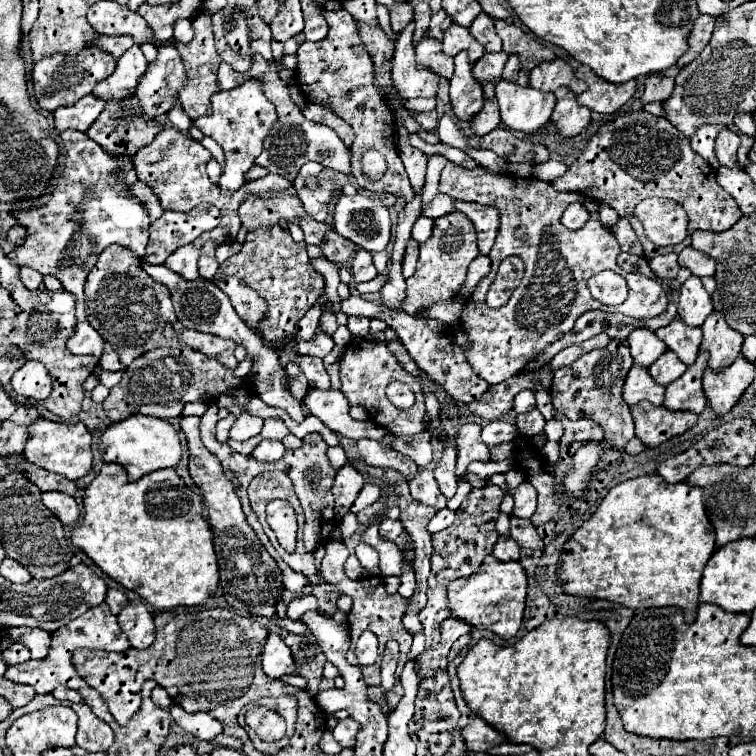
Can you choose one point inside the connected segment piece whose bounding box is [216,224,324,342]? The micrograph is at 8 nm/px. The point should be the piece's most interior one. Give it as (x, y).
(278, 268)

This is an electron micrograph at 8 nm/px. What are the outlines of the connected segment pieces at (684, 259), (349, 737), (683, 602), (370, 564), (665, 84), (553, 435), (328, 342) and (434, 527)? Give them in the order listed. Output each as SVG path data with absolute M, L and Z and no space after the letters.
M692 246L690 248L684 248L682 252L680 252L680 266L684 266L684 268L688 268L694 276L698 276L698 278L704 278L704 276L714 276L714 266L716 266L716 262L714 262L714 258L710 258L708 254L704 254L704 252L698 252L698 250L694 250Z
M346 718L346 720L340 720L338 726L332 730L334 738L344 746L344 748L354 748L356 744L356 734L360 730L360 724L352 718Z
M654 474L614 486L592 518L564 544L556 572L562 590L570 596L610 600L632 610L676 606L684 612L684 620L690 624L696 620L702 570L714 550L714 528L706 516L700 488L688 488L686 482L666 484L662 476Z
M358 544L356 546L356 556L358 556L358 560L360 560L360 564L370 572L370 574L380 574L380 570L378 570L378 552L372 548L372 546L368 546L368 544Z
M648 76L646 90L642 94L642 104L648 104L652 100L666 100L674 90L674 80L670 76Z
M548 420L544 426L544 434L548 440L560 440L562 438L562 424L558 420Z
M318 332L310 340L296 337L295 342L298 354L302 354L302 356L318 356L318 358L324 358L334 346L334 340L328 334L324 334L324 332Z
M440 510L430 522L428 522L428 532L430 534L436 534L436 532L440 532L440 530L444 530L444 528L448 528L450 524L454 522L454 512L450 512L450 510Z

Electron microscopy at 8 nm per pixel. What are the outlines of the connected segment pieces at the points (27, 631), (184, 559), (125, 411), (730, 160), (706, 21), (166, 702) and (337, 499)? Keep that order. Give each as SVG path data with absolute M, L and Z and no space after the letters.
M16 628L14 638L16 638L16 642L22 642L22 644L26 644L30 648L34 660L44 660L48 656L50 634L46 634L44 630L36 630L36 628Z
M104 464L102 470L98 472L98 476L90 482L90 486L84 490L84 498L82 498L82 504L84 504L84 518L72 528L72 534L70 534L70 540L76 548L80 548L82 552L88 554L88 558L104 572L108 574L112 580L116 580L120 586L124 586L126 590L134 590L136 594L140 594L150 606L154 606L156 610L164 612L164 610L172 610L176 606L200 606L204 604L210 596L214 596L216 588L218 588L218 562L216 562L216 552L214 552L214 544L212 544L212 532L210 532L210 524L204 520L202 516L202 498L198 494L194 494L188 486L184 486L182 478L172 470L156 470L156 472L150 472L148 476L142 476L140 480L136 482L128 482L126 480L126 470L120 466L120 464Z
M182 344L172 348L156 348L136 358L130 366L126 366L120 384L110 390L102 406L112 422L124 420L138 412L168 420L178 418L190 402L216 402L222 394L232 396L236 404L246 410L246 404L252 398L252 380L236 378L234 370Z
M724 128L720 132L720 136L716 138L716 160L720 162L720 166L732 168L736 166L736 150L740 146L740 136L728 128Z
M698 16L696 18L696 24L688 36L688 52L684 52L684 56L680 56L678 60L678 68L682 68L684 64L692 62L702 50L704 46L710 42L710 36L714 32L714 26L716 26L716 18L714 16Z
M156 686L156 688L152 690L152 700L154 700L160 708L170 708L170 704L172 704L172 698L168 696L168 692L166 692L162 686Z
M346 464L344 468L338 470L332 492L334 492L334 508L336 508L336 524L344 518L344 514L350 510L354 504L356 496L360 494L364 486L364 478L350 466Z

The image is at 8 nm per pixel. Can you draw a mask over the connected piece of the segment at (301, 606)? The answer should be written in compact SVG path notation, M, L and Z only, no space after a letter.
M308 594L308 596L302 596L302 598L290 600L290 604L288 604L288 616L290 616L292 620L300 620L300 616L302 616L304 612L316 610L316 608L318 608L316 598L314 598L312 594Z

